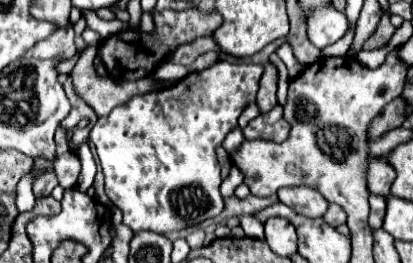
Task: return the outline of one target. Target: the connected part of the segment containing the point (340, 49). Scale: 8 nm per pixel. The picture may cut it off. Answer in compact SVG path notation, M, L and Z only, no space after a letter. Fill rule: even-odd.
M352 20L352 22L350 22L350 26L352 26L352 30L350 30L350 32L346 32L346 36L344 36L344 38L340 38L336 44L328 46L328 48L322 52L322 56L346 56L346 52L348 52L348 48L350 48L350 44L352 44L352 40L348 40L348 38L354 38L356 20Z

